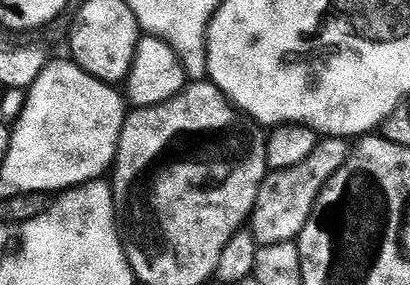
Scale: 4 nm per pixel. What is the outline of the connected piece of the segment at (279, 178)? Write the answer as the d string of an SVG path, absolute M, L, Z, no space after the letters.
M316 161L289 170L277 170L265 178L250 219L250 228L259 247L296 242L299 239L310 220L312 208L316 205L316 195L325 185L325 175L329 173L326 163Z

